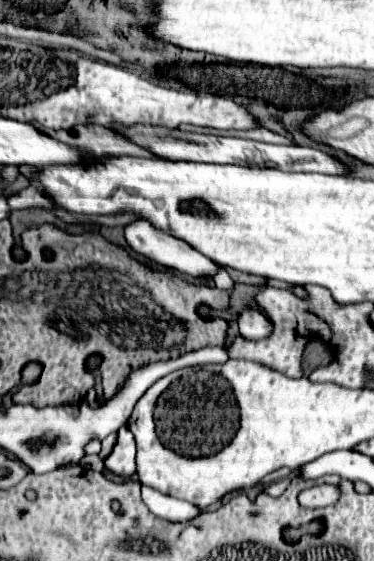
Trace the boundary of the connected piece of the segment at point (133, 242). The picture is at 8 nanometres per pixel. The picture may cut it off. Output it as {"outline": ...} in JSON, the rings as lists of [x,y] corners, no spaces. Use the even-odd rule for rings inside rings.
{"outline":[[[136,219],[132,223],[126,225],[126,241],[130,245],[132,251],[136,251],[138,255],[150,259],[150,261],[156,261],[160,265],[166,265],[170,269],[176,269],[180,273],[188,273],[188,275],[194,275],[194,277],[200,277],[200,275],[208,275],[212,277],[218,269],[218,265],[214,261],[210,261],[208,257],[204,257],[200,251],[196,251],[192,245],[188,245],[186,241],[162,231],[162,229],[156,229],[150,221],[146,219]]]}

